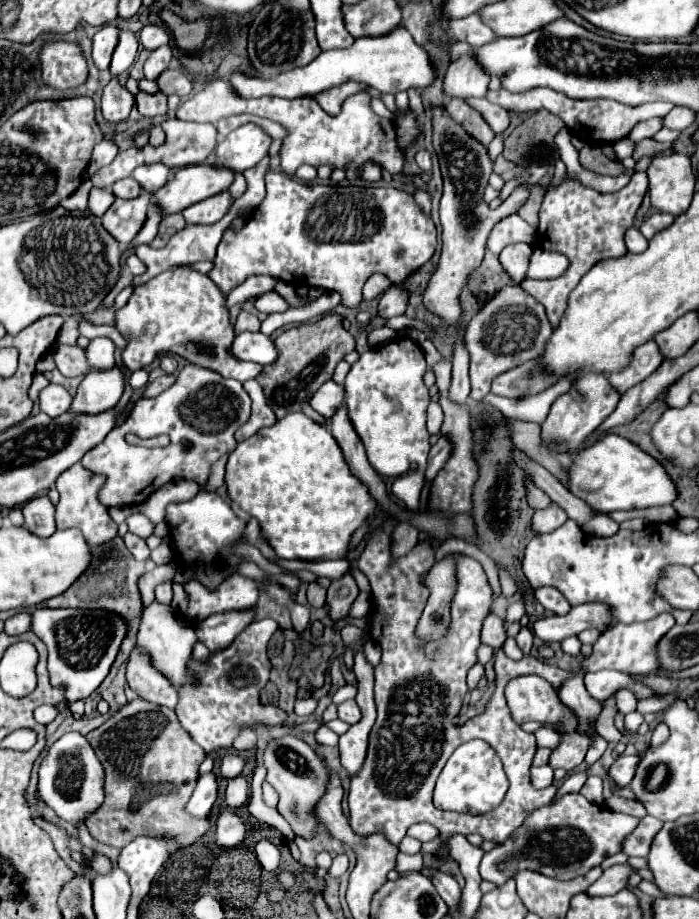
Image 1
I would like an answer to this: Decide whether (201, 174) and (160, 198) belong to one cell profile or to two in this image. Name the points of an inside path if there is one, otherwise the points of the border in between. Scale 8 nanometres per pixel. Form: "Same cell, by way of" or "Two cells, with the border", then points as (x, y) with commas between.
Same cell, by way of (184, 180), (163, 199)

